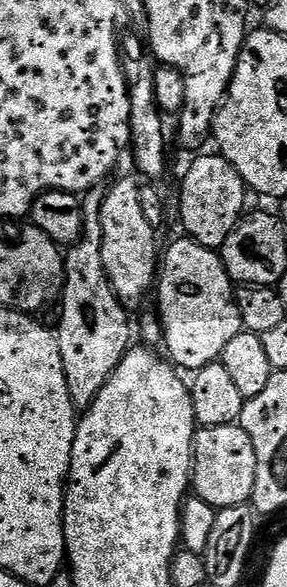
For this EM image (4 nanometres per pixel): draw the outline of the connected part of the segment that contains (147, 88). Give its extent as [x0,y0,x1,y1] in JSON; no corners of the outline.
[117,30,169,182]

